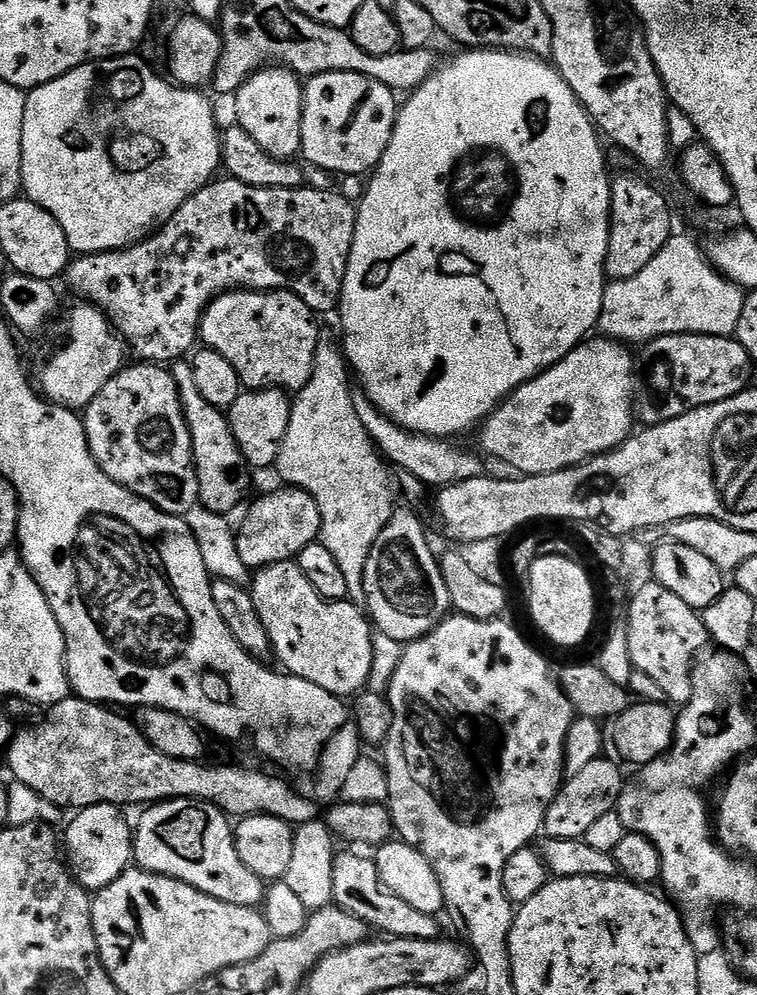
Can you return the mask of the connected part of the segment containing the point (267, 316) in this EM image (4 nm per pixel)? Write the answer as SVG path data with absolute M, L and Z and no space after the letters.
M233 290L217 296L204 311L199 339L203 347L222 354L238 370L245 389L283 388L295 394L310 382L314 354L322 338L316 320L317 313L292 292Z

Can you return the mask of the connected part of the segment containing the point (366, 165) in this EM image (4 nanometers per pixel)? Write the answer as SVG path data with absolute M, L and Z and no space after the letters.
M327 72L313 76L304 84L302 138L300 139L303 159L308 159L314 167L321 168L324 172L341 172L344 176L371 173L382 158L382 154L386 154L386 146L390 146L397 115L397 93L382 82L353 72Z

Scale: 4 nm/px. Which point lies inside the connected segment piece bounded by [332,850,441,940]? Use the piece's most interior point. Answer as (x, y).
(358, 887)

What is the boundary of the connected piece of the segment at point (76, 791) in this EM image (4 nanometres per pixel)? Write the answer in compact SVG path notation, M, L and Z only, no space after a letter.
M69 698L51 705L47 709L48 717L41 722L37 728L28 728L25 732L17 731L13 735L11 744L6 749L8 755L8 768L12 771L11 779L18 784L30 786L32 790L38 790L38 794L42 794L42 798L46 798L46 802L54 802L54 806L65 810L79 810L89 808L90 806L98 806L99 804L114 804L117 806L125 806L124 804L140 804L139 806L151 806L158 804L162 800L202 800L205 804L213 804L215 808L219 808L221 812L232 818L243 818L245 816L273 816L279 820L284 820L290 825L299 826L309 824L317 819L316 810L318 804L316 800L307 796L299 796L290 785L278 777L268 777L264 772L255 772L252 768L207 768L204 762L195 760L179 760L178 758L170 758L166 754L162 754L162 750L158 750L154 746L150 746L150 742L140 733L139 727L135 723L132 724L124 716L119 716L119 711L113 710L111 707L103 704L95 704L89 700L79 698Z

